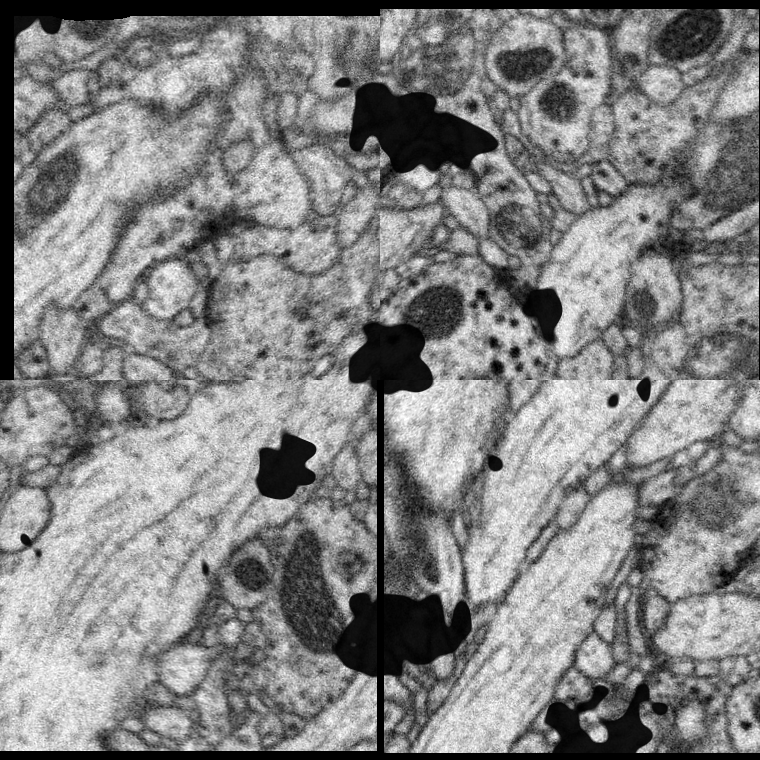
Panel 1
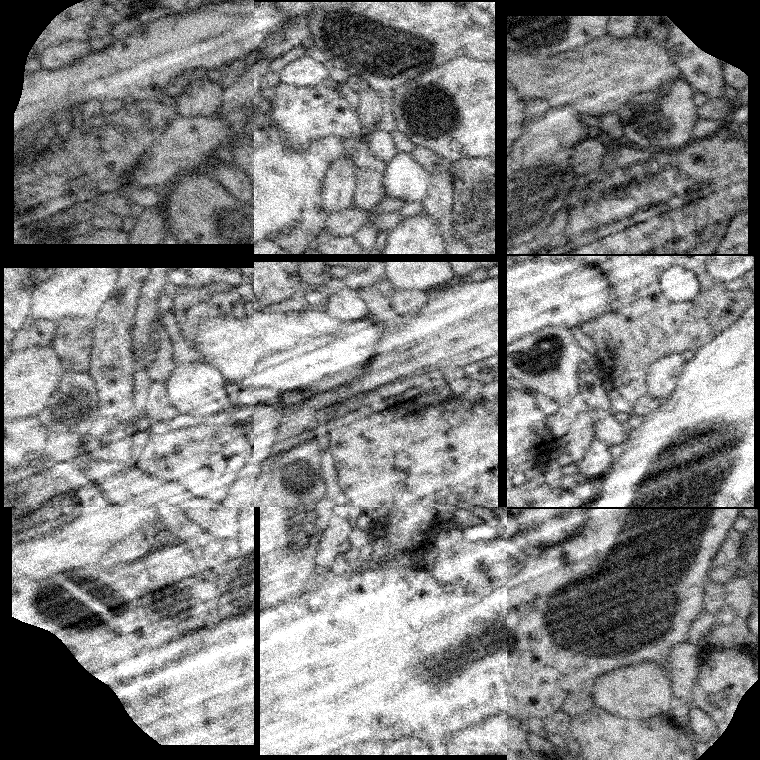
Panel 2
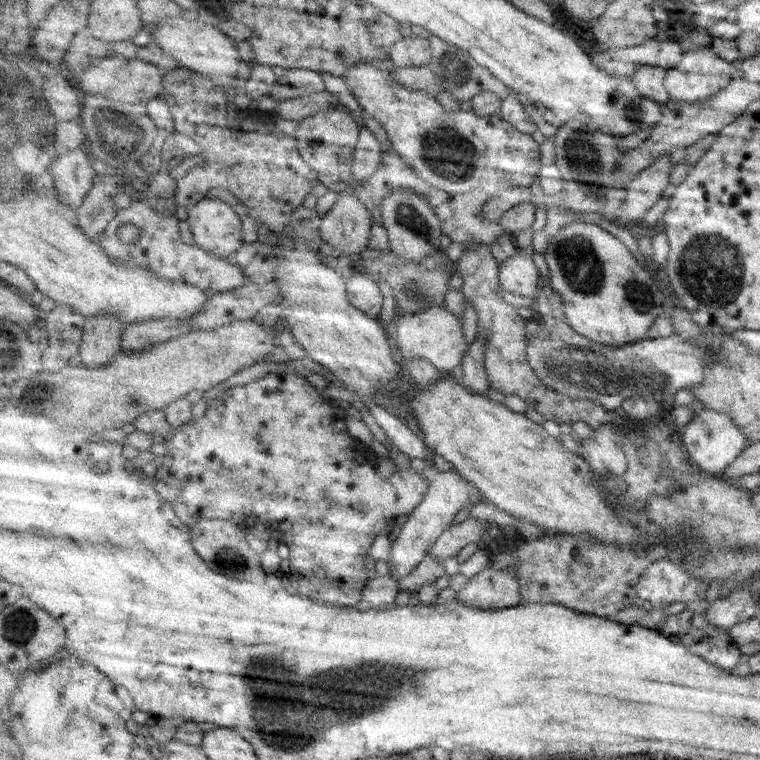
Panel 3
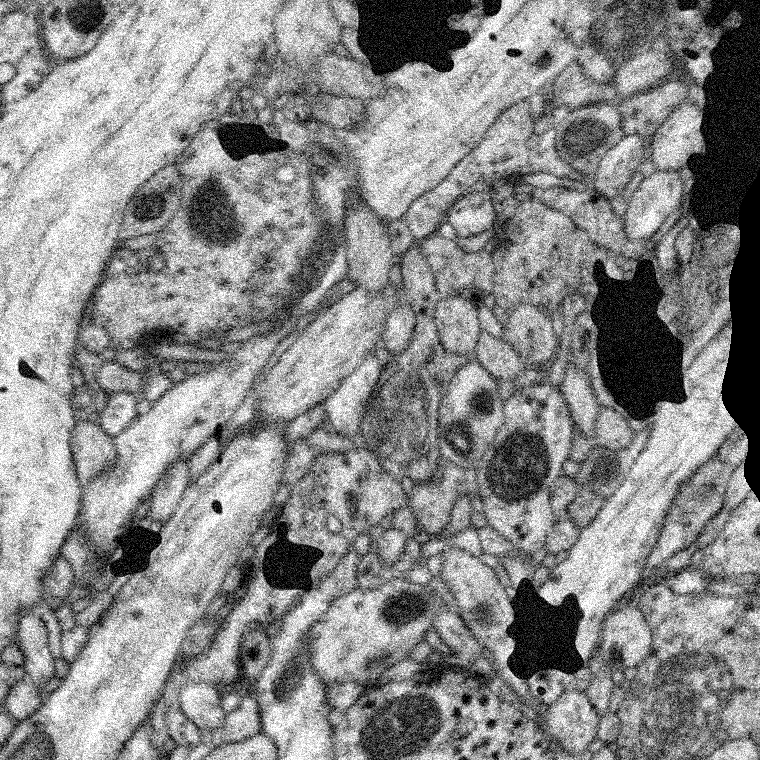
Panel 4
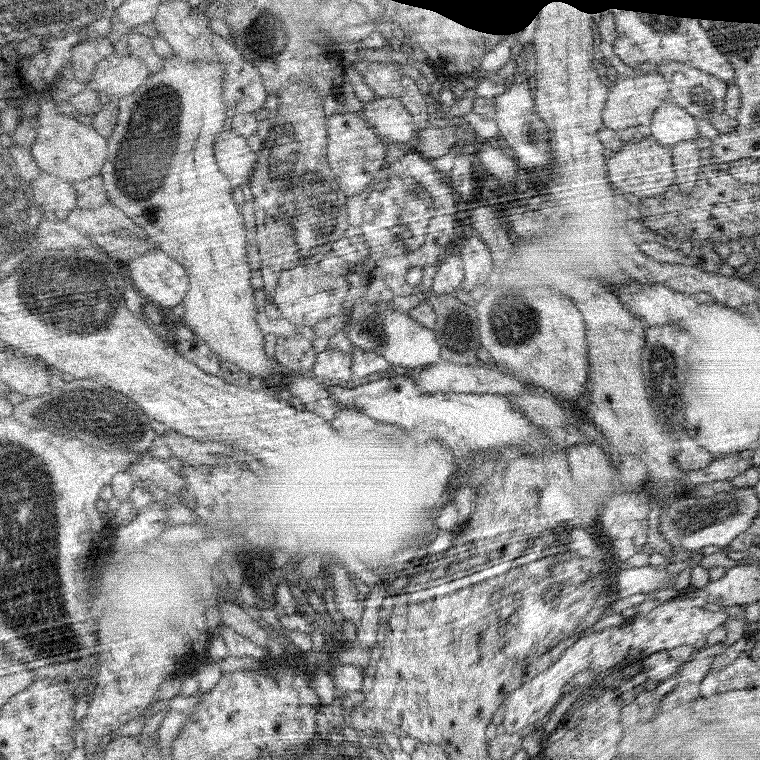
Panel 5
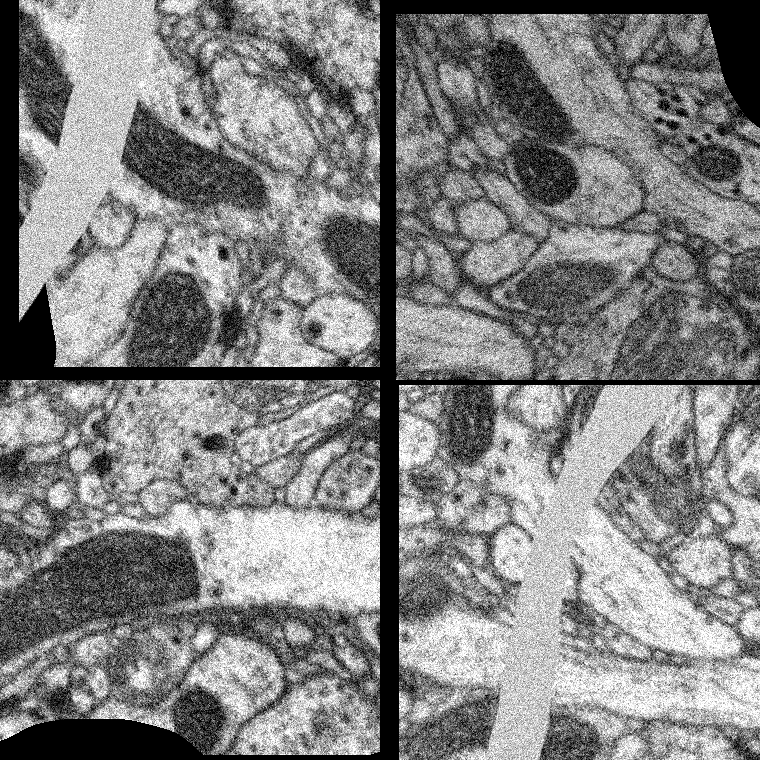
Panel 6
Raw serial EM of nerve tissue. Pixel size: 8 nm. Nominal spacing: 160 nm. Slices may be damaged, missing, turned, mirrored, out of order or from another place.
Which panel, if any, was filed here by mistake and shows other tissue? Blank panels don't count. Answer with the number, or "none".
none

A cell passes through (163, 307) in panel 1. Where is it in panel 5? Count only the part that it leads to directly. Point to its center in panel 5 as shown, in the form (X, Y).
(159, 277)

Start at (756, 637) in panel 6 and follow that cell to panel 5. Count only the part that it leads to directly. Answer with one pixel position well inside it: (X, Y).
(331, 365)

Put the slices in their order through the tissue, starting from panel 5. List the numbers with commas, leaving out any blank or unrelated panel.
5, 6, 2, 3, 4, 1

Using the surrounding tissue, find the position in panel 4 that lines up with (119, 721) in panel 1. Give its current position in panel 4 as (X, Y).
(53, 375)

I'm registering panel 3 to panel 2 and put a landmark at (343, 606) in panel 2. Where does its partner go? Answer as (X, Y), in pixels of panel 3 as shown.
(113, 475)

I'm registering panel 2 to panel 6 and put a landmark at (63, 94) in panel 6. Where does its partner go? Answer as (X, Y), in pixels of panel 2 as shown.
(369, 640)

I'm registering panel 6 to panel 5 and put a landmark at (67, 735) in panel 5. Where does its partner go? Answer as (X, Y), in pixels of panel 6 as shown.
(244, 254)

